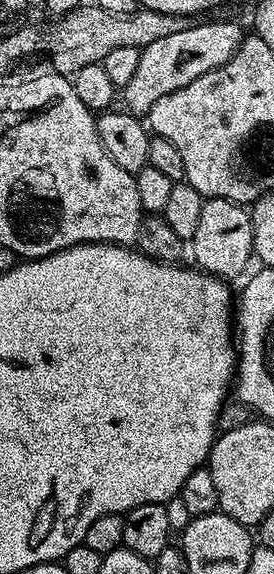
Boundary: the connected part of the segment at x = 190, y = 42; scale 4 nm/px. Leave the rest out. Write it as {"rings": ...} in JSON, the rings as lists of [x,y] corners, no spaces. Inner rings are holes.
{"rings":[[[210,20],[207,24],[191,23],[184,30],[176,30],[176,34],[167,34],[144,46],[140,49],[132,78],[120,88],[120,100],[126,103],[123,104],[125,111],[139,118],[145,117],[160,98],[188,86],[188,82],[196,82],[200,74],[224,66],[224,62],[228,62],[241,46],[243,35],[244,29],[230,20]]]}

